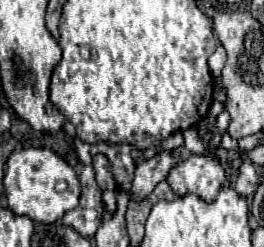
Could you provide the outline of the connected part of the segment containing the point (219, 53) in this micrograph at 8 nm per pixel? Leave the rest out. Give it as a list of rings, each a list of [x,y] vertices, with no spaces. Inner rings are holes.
[[[218,46],[216,52],[208,58],[208,64],[210,64],[210,72],[212,72],[212,76],[216,78],[216,76],[220,74],[220,70],[224,68],[224,64],[226,64],[226,50],[224,50],[222,46]]]

